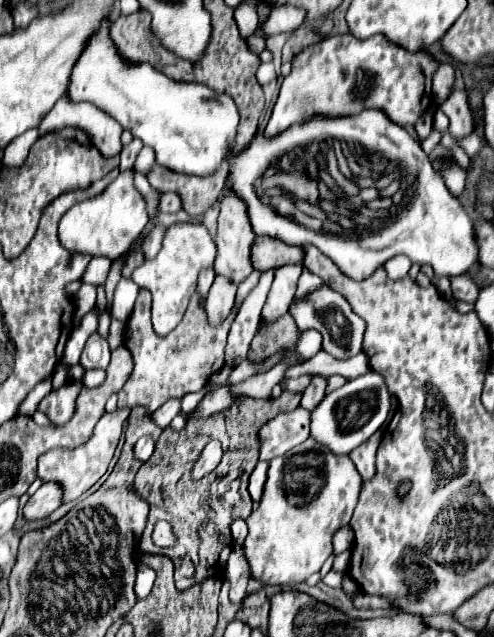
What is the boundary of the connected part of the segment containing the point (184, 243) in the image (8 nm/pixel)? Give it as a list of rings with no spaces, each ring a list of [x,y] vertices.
[[[172,224],[166,230],[162,250],[154,260],[146,260],[132,272],[132,280],[152,294],[152,324],[158,336],[166,336],[174,330],[188,306],[192,292],[196,290],[198,272],[210,268],[216,258],[216,244],[202,224]]]

